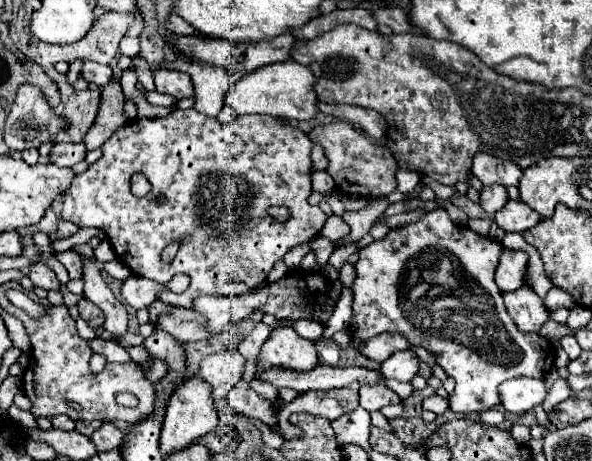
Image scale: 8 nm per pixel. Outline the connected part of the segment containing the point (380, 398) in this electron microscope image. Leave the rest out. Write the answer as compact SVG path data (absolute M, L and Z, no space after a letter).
M377 384L377 386L361 386L359 388L359 396L361 396L361 406L369 412L373 410L381 410L383 406L389 406L389 404L399 404L401 398L389 390L387 386L383 384Z

